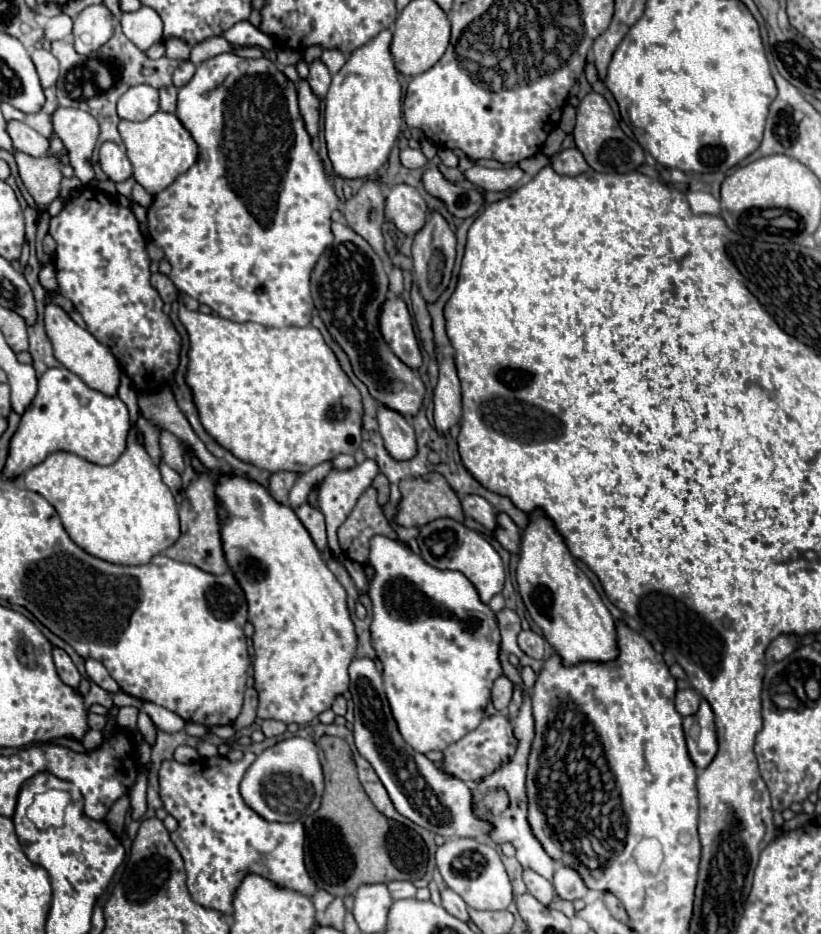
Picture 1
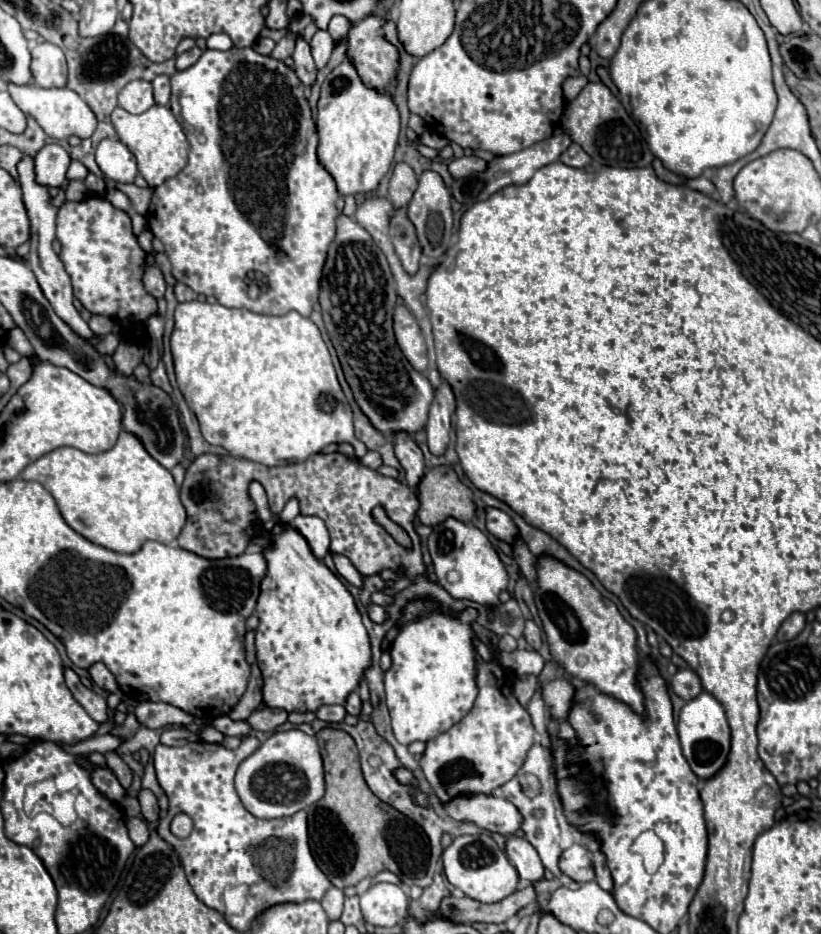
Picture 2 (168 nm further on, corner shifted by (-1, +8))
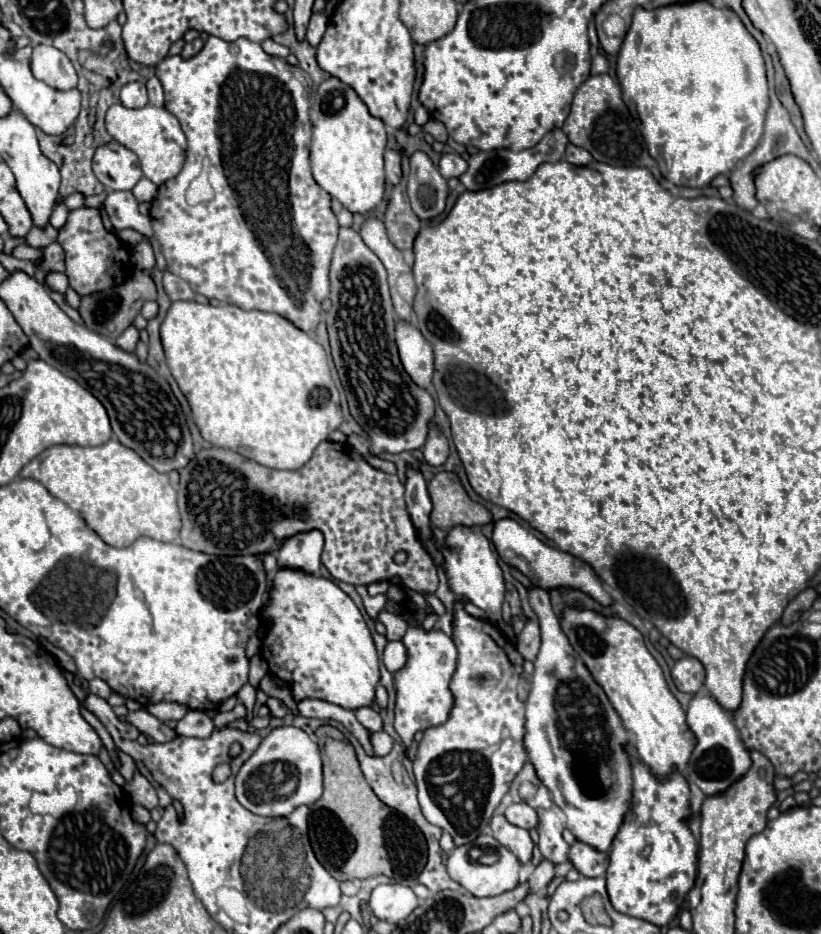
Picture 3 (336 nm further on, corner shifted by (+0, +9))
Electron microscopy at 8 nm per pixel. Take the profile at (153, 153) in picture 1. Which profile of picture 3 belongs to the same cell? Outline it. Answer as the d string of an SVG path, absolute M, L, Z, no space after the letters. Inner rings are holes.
M113 104L107 112L107 132L119 144L123 144L125 148L137 154L143 174L157 186L177 176L179 170L183 168L187 140L185 140L179 120L167 108L157 108L157 106L147 104L143 108L131 110L131 108L125 108L123 104Z

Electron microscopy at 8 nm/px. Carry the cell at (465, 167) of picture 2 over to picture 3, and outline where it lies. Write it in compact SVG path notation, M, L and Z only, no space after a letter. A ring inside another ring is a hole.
M443 154L439 162L439 172L449 180L449 178L459 178L467 170L467 162L459 154Z

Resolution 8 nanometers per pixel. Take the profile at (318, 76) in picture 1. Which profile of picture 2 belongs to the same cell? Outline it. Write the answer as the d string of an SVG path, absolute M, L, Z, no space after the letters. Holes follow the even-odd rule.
M318 29L316 35L314 35L312 41L310 41L310 47L312 47L312 57L314 57L314 61L316 61L316 67L322 69L322 67L328 63L330 53L332 53L332 49L334 49L334 41L332 41L330 33L324 31L324 29Z

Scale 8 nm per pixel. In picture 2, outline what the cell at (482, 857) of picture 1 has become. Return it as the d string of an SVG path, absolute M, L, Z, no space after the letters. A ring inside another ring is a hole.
M460 835L452 841L452 845L442 855L444 873L448 881L458 887L464 895L482 901L482 903L496 903L514 893L520 885L518 871L510 865L506 853L494 843L490 835Z

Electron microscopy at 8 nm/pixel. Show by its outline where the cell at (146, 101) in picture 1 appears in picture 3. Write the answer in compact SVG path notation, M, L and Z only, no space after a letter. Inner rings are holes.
M129 82L121 90L121 104L125 108L143 108L149 104L147 88L143 82Z

